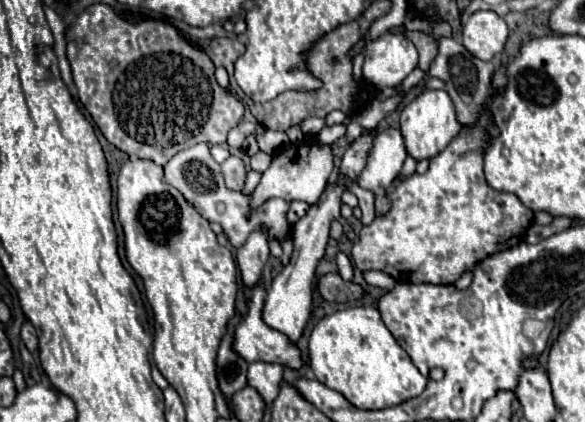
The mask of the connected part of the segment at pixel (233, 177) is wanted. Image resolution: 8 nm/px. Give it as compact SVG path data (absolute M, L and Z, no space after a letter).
M230 156L226 162L222 162L222 174L226 180L226 188L230 190L242 190L244 180L246 180L246 170L240 158Z

